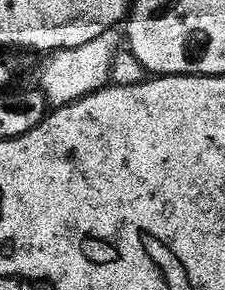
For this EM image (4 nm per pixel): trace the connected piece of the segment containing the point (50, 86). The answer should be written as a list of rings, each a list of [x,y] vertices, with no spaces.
[[[118,29],[102,33],[96,40],[91,40],[78,48],[52,51],[41,68],[39,88],[46,96],[50,109],[59,109],[83,99],[93,92],[103,90],[110,83],[113,60],[123,46],[123,36]]]

